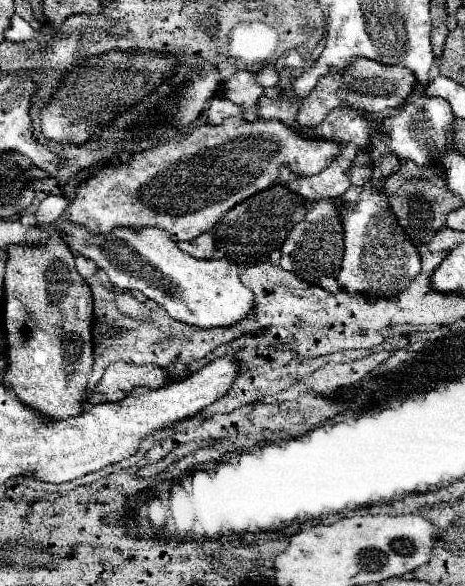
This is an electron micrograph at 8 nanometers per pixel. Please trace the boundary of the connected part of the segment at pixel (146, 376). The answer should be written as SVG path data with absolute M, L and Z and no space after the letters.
M125 362L109 364L103 378L99 380L101 386L101 402L115 402L127 396L133 388L161 388L167 380L167 372L157 366L133 366Z

